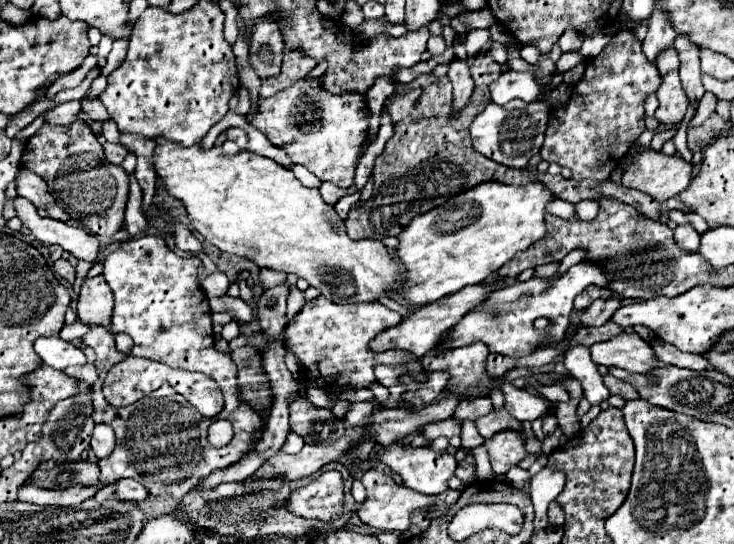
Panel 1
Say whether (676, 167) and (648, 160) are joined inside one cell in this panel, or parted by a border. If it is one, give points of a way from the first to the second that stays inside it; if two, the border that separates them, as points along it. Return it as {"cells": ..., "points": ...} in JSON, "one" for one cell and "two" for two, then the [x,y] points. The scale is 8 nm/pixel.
{"cells":"one","points":[[657,173]]}

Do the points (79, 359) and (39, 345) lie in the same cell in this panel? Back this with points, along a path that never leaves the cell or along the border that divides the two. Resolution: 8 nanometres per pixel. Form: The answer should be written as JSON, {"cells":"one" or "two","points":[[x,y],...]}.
{"cells":"one","points":[[67,355]]}

